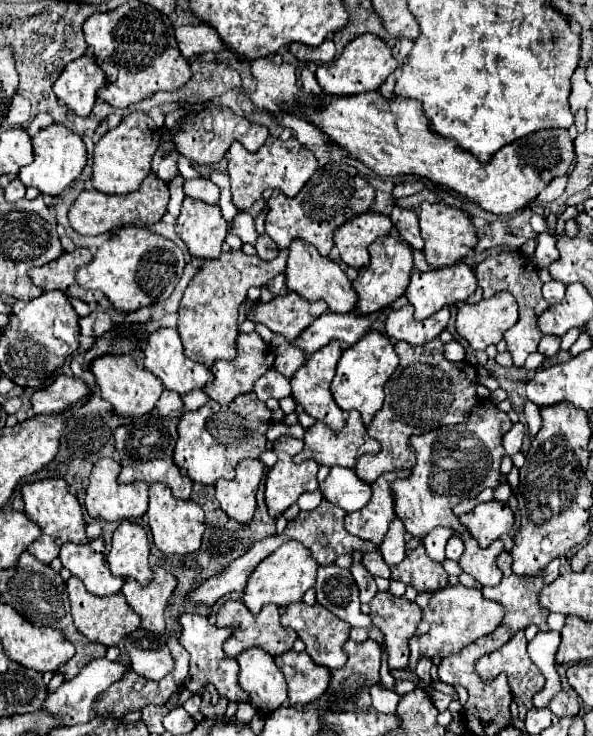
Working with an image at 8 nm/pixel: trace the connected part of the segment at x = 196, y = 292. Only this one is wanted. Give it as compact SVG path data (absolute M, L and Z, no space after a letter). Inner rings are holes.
M288 248L280 250L280 254L270 262L264 262L258 256L248 256L242 250L222 252L220 258L216 258L216 260L204 260L198 274L190 280L188 288L184 290L184 296L182 296L180 308L178 308L178 332L182 338L182 346L186 350L186 356L192 358L194 362L208 366L208 368L216 360L234 358L236 356L236 336L238 336L238 308L246 300L248 288L250 286L264 286L268 280L274 278L274 274L286 272L286 258L288 258Z

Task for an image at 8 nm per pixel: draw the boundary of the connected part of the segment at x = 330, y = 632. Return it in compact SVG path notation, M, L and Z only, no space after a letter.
M304 602L288 604L286 608L282 608L280 624L286 626L286 628L292 628L292 630L298 634L298 638L306 644L306 652L310 654L310 658L312 658L318 666L326 666L326 668L330 668L330 670L344 666L344 662L346 662L346 652L342 650L342 646L344 646L344 642L348 642L350 626L348 626L346 622L342 622L340 618L336 618L332 612L324 610L324 606L320 606L320 604L308 606L308 604L304 604Z

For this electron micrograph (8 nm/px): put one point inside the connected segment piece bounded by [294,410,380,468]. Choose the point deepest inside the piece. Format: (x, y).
(327, 447)

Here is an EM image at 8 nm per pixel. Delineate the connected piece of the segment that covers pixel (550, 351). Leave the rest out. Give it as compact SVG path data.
M542 336L540 344L538 344L538 352L544 354L546 358L552 358L560 348L560 338L556 336Z

